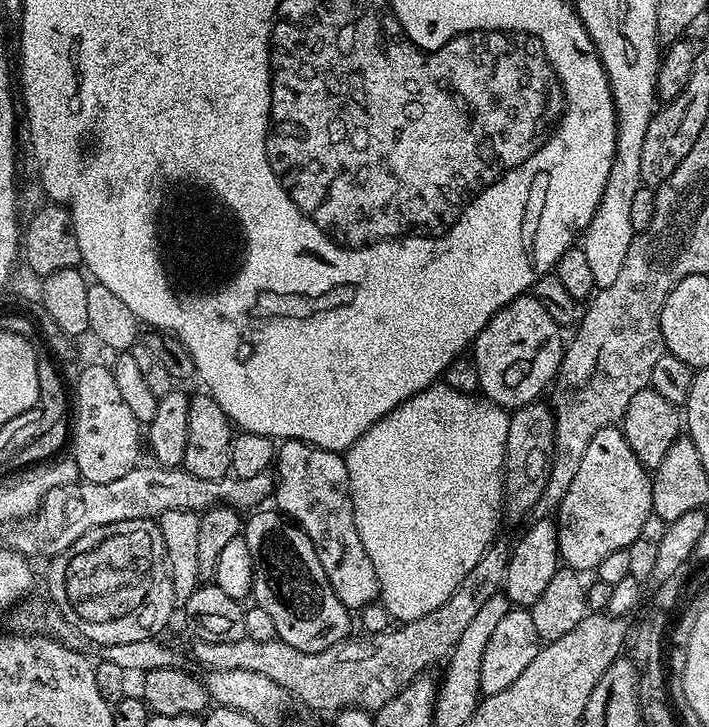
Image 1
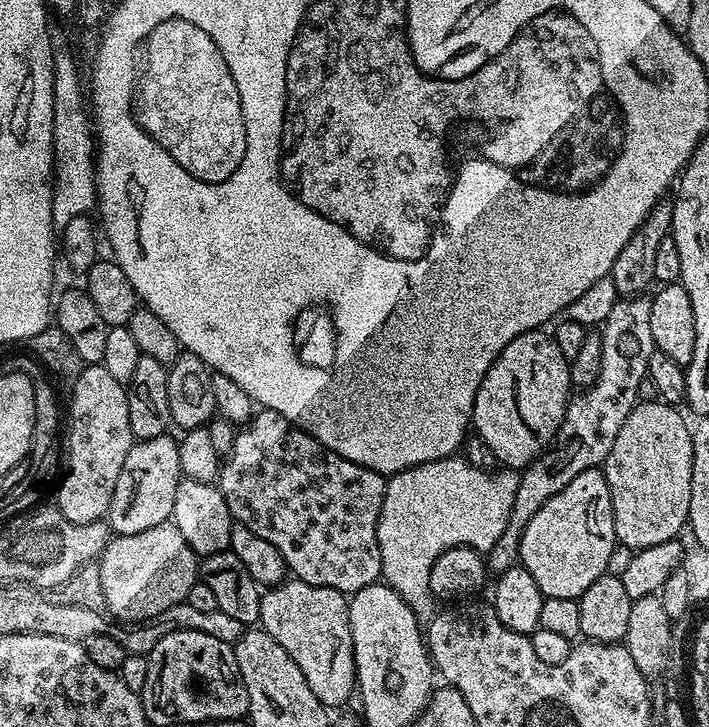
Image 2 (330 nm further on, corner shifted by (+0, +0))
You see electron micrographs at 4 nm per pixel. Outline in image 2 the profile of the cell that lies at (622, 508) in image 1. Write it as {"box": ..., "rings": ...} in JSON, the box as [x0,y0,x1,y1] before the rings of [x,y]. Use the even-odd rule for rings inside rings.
{"box":[519,468,618,600],"rings":[[[587,468],[574,478],[558,494],[530,518],[530,526],[524,528],[520,543],[519,563],[538,582],[538,590],[542,590],[545,598],[570,598],[579,600],[589,586],[599,576],[609,571],[608,563],[612,560],[612,551],[618,548],[616,531],[614,530],[614,510],[610,502],[610,486],[606,486],[606,478],[600,468]]]}

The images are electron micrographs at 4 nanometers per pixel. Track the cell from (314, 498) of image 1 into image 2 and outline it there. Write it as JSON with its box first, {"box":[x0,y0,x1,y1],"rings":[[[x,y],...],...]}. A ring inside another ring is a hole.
{"box":[218,408,385,594],"rings":[[[260,408],[251,424],[235,433],[233,448],[220,466],[218,487],[226,498],[233,521],[254,530],[258,538],[266,538],[282,554],[285,569],[295,579],[345,594],[354,594],[381,579],[378,518],[384,501],[385,477],[342,459],[282,418],[282,414]]]}

